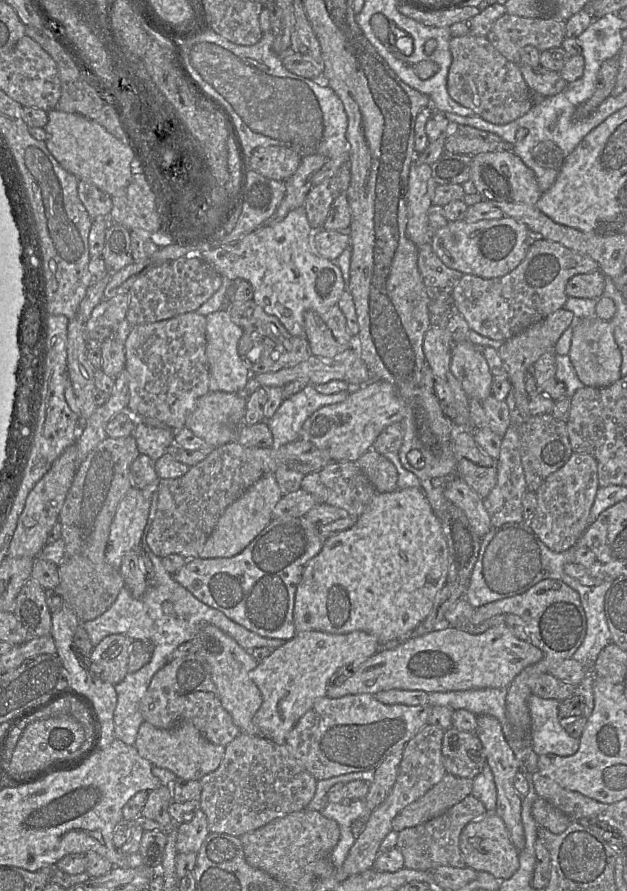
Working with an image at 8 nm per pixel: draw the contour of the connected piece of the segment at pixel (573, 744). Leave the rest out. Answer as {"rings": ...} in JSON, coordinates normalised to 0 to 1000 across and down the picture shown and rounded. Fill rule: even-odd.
{"rings":[[[847,780],[842,793],[847,802],[847,835],[858,847],[885,846],[896,850],[917,846],[923,831],[901,819],[890,801],[893,787]]]}

